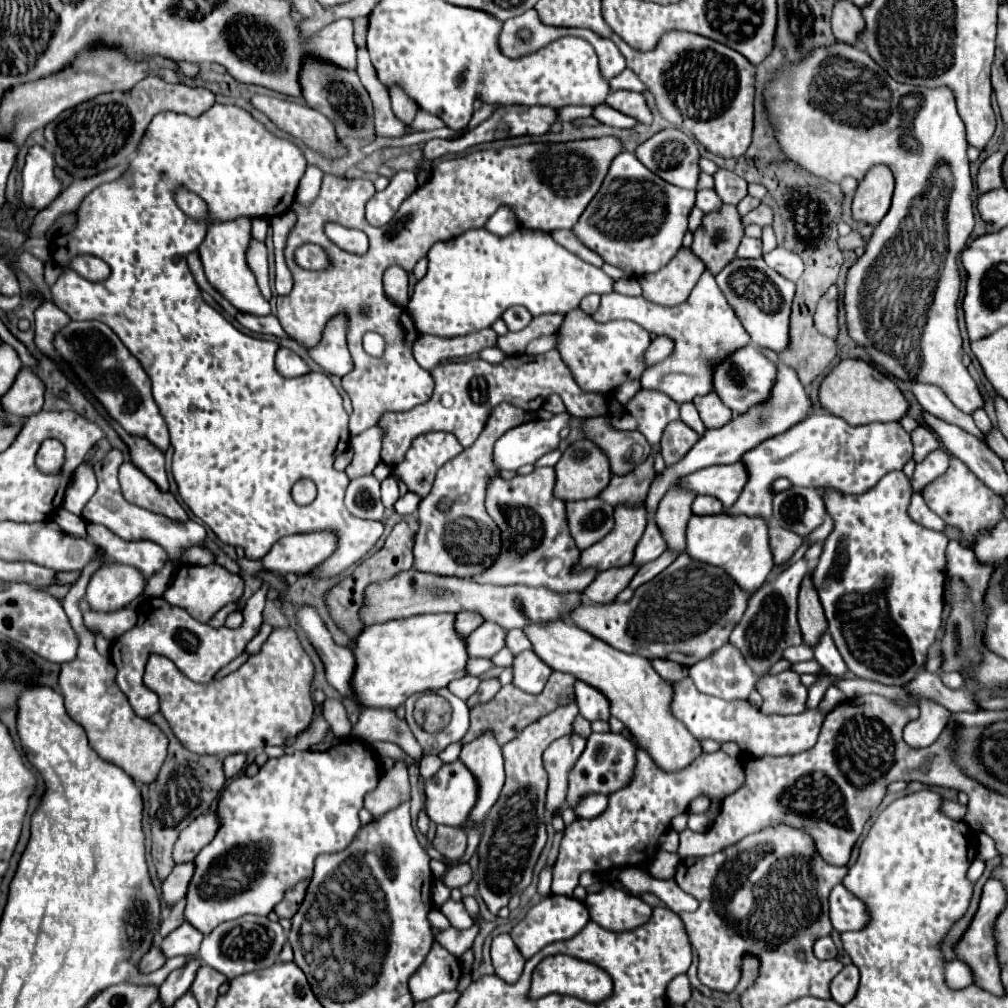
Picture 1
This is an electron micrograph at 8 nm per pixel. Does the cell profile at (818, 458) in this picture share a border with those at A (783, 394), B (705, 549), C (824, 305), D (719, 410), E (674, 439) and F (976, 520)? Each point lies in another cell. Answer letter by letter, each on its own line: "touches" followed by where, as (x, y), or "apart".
A: touches (775, 435)
B: touches (748, 516)
C: apart
D: apart
E: apart
F: apart

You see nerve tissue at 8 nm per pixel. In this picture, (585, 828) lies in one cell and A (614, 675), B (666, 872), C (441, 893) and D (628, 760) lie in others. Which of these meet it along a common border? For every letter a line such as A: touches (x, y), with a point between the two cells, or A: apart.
A: touches (661, 768)
B: touches (652, 860)
C: apart
D: touches (633, 774)

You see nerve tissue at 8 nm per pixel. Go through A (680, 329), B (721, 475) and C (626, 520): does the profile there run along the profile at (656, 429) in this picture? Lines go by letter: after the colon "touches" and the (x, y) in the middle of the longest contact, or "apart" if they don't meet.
A: touches (662, 392)
B: apart
C: apart

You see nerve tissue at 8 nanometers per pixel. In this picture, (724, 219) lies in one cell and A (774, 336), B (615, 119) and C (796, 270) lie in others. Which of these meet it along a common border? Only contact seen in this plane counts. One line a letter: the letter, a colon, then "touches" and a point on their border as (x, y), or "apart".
A: touches (725, 265)
B: apart
C: apart

